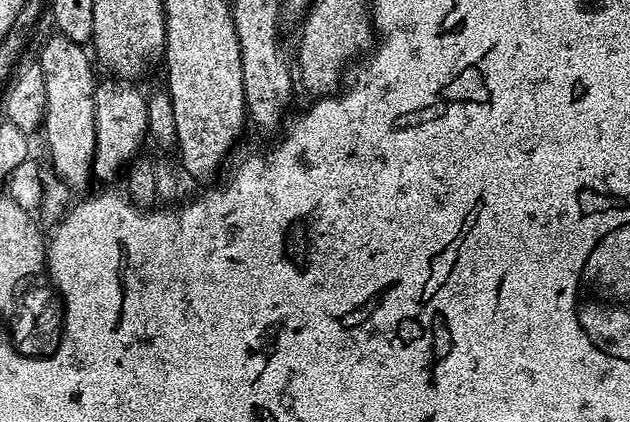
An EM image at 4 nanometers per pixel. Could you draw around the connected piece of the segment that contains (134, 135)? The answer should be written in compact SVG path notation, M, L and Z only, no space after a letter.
M108 80L112 82L104 82L101 81L99 85L97 85L96 88L96 95L94 96L94 132L96 133L96 152L94 154L94 160L92 161L92 172L93 175L97 179L101 178L101 183L104 184L112 184L115 182L112 182L115 180L116 177L123 175L125 173L126 167L131 163L132 159L137 157L141 153L140 145L143 144L143 142L146 142L146 139L148 138L148 100L147 97L142 93L139 94L138 91L135 90L133 83L128 80Z

